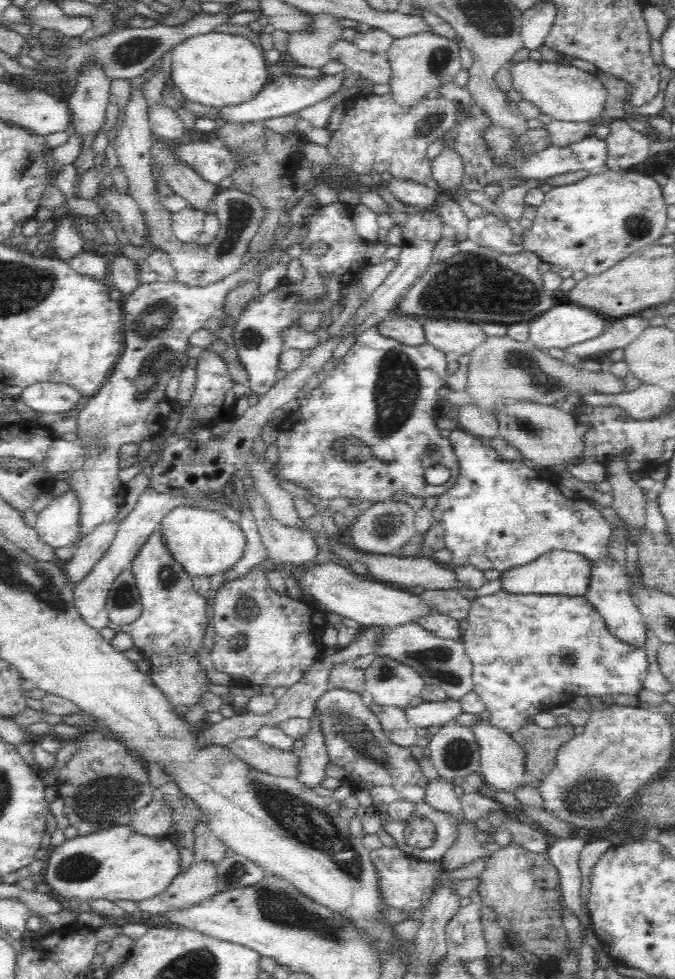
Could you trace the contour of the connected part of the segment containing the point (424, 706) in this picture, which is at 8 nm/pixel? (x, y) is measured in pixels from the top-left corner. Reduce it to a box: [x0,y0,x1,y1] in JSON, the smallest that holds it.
[406,699,464,728]

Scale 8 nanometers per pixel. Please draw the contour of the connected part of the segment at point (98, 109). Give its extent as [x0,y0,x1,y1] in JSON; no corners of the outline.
[68,63,111,176]

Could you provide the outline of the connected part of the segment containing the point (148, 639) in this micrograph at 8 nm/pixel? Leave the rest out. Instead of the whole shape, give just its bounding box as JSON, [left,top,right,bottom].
[121,527,210,716]

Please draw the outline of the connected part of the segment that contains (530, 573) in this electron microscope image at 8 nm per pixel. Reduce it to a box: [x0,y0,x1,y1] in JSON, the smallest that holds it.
[502,550,593,596]

